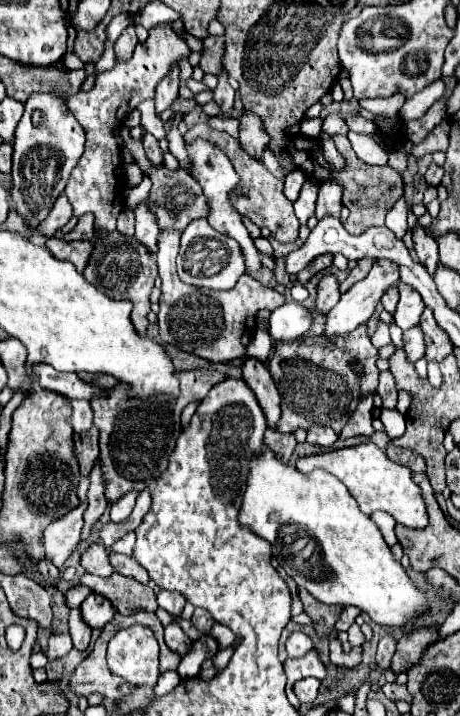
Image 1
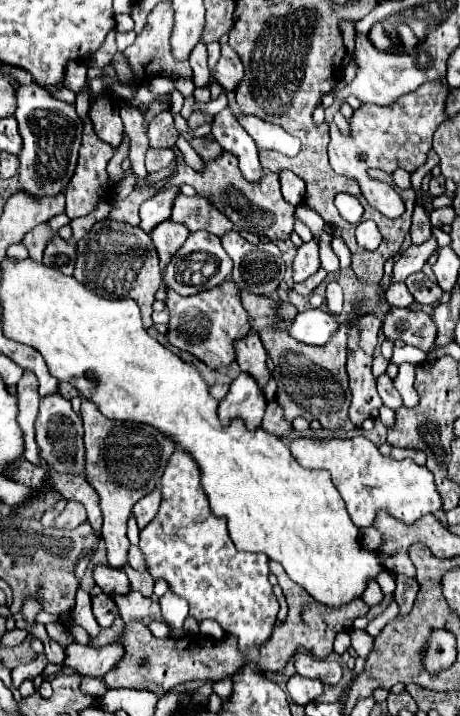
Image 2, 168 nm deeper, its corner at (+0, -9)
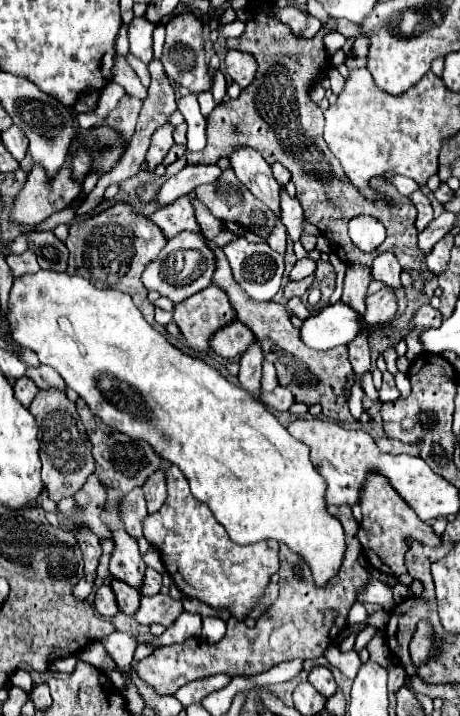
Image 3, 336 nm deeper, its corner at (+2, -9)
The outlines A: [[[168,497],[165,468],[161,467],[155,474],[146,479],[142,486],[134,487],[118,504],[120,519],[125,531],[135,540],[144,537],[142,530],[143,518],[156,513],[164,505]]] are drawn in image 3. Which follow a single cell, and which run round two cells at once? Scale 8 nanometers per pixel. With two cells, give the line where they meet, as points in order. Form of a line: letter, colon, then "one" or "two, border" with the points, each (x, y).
A: two, border (142, 486), (145, 500), (148, 513)

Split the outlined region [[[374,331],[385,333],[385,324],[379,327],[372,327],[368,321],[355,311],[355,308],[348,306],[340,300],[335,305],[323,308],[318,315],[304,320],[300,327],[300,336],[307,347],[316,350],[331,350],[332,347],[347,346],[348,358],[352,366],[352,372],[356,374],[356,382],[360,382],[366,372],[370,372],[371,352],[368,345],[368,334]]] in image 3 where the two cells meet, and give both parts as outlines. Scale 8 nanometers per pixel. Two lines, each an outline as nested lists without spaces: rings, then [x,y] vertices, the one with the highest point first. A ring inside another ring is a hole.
[[[340,300],[323,308],[318,315],[304,320],[300,336],[311,349],[331,350],[332,347],[347,346],[361,333],[371,334],[374,331],[385,333],[385,324],[372,327],[355,308]]]
[[[361,333],[348,343],[348,358],[352,366],[352,372],[356,374],[356,382],[360,382],[366,372],[370,372],[371,352],[368,345],[368,333]]]

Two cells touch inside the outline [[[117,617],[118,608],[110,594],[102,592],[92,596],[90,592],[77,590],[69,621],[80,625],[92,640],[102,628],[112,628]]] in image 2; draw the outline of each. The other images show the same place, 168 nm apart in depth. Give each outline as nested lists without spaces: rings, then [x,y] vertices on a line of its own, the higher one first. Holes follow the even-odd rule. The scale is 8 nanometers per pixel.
[[[77,590],[76,603],[73,606],[72,614],[70,614],[69,621],[77,623],[83,630],[85,630],[89,637],[93,640],[100,633],[101,627],[92,613],[92,602],[90,592]]]
[[[99,593],[91,596],[92,613],[101,628],[112,628],[118,617],[118,608],[110,594]]]

